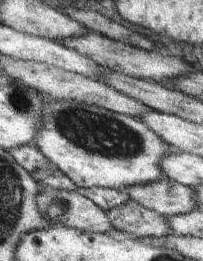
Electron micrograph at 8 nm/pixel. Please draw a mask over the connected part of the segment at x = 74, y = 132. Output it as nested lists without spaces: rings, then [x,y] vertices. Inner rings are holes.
[[[77,101],[45,102],[44,123],[40,126],[39,135],[33,140],[47,160],[63,171],[78,187],[111,187],[123,190],[137,183],[152,183],[165,178],[161,162],[169,151],[179,151],[169,146],[161,137],[154,133],[143,121],[127,114],[114,113],[90,104]]]

